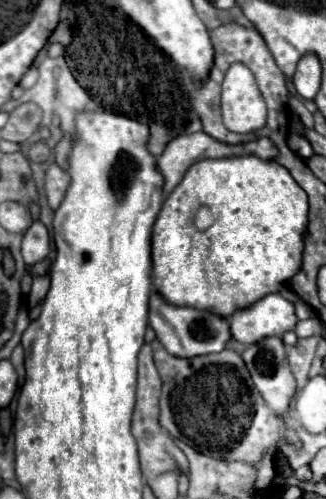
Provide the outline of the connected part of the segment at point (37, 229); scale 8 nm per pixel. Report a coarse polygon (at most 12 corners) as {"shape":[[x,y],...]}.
{"shape":[[33,222],[21,246],[25,264],[45,260],[51,238],[41,222]]}

